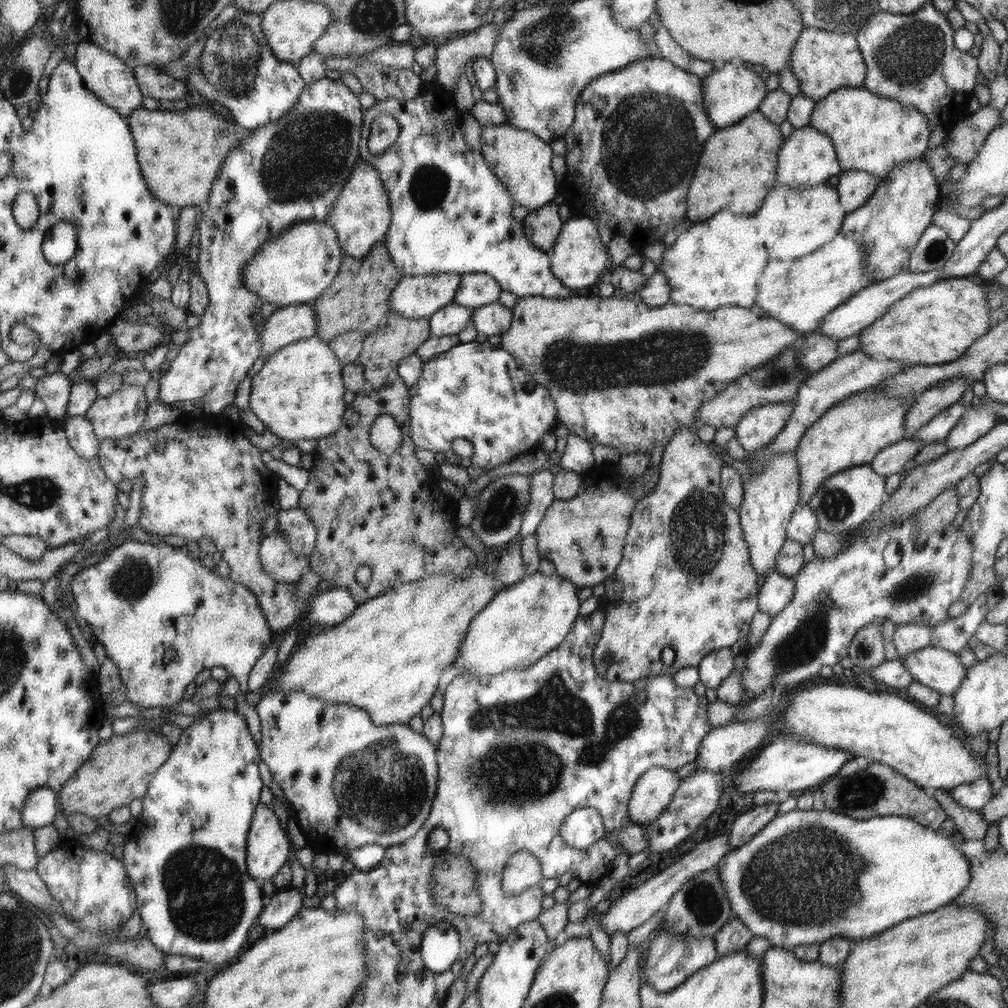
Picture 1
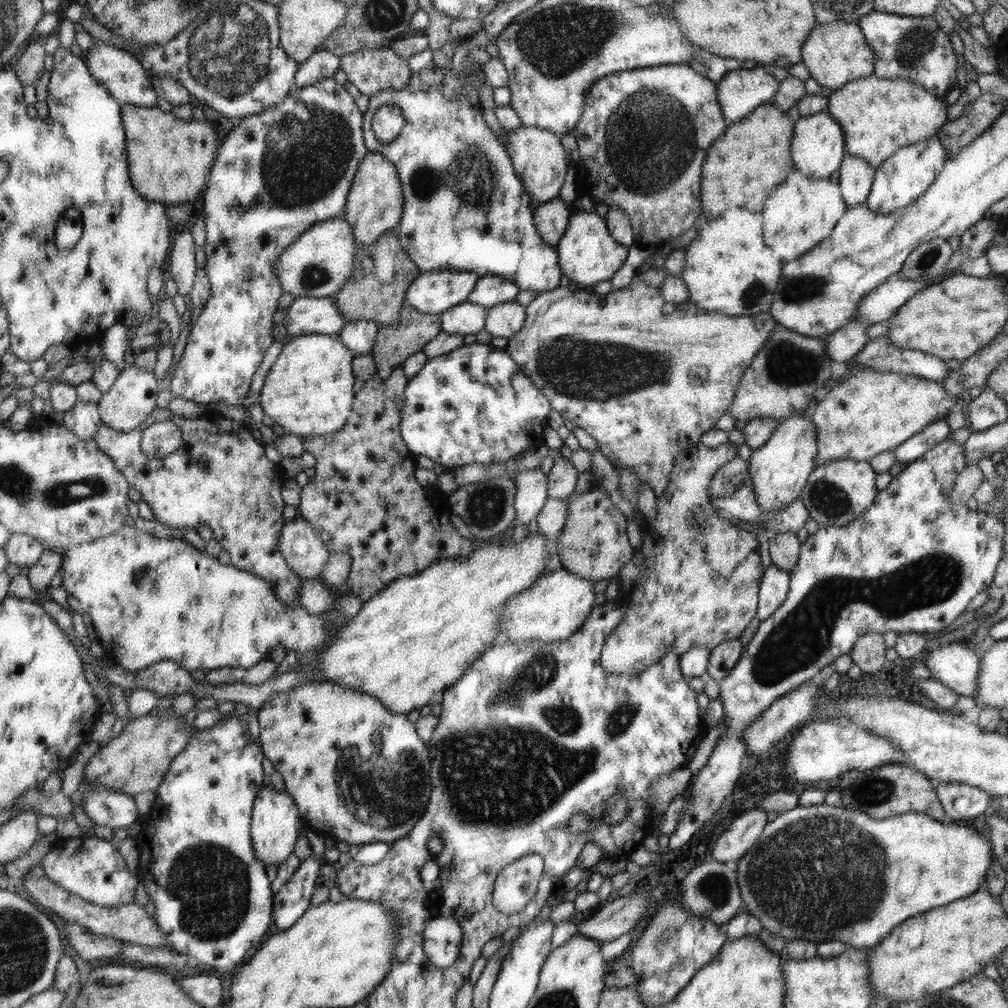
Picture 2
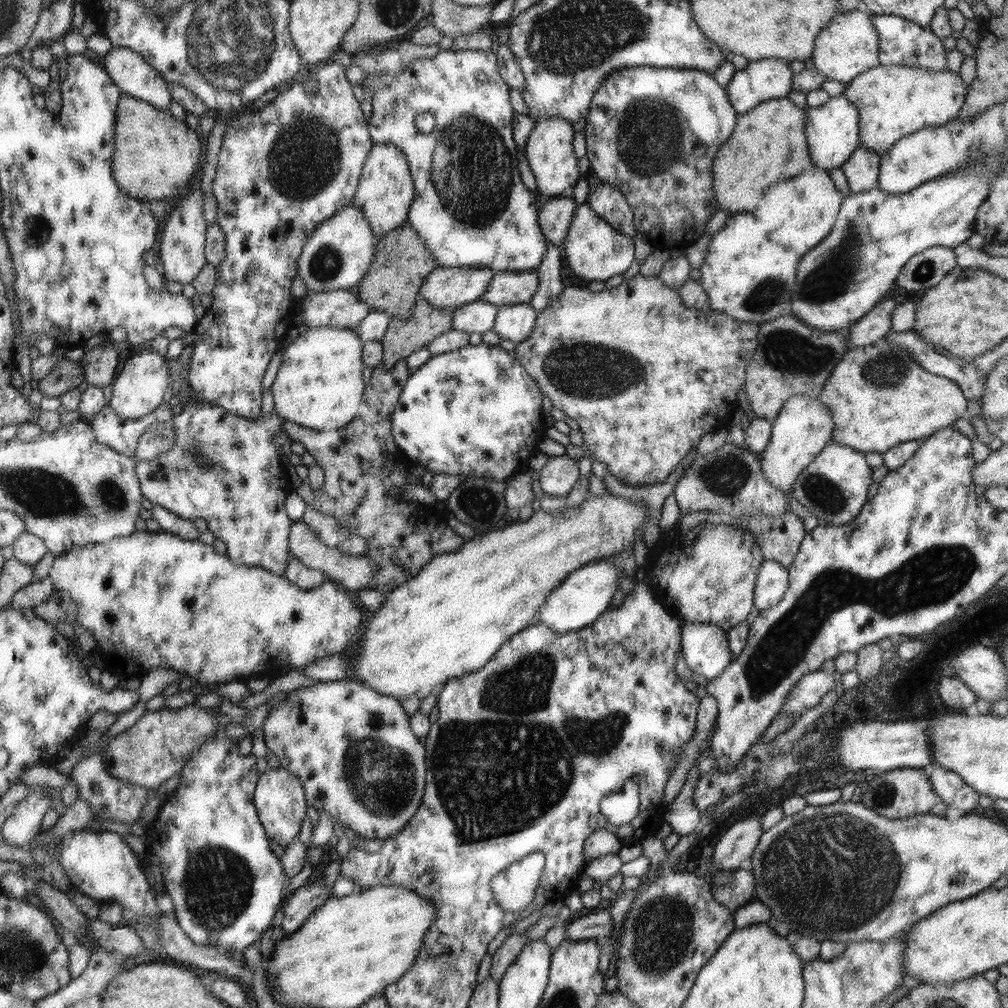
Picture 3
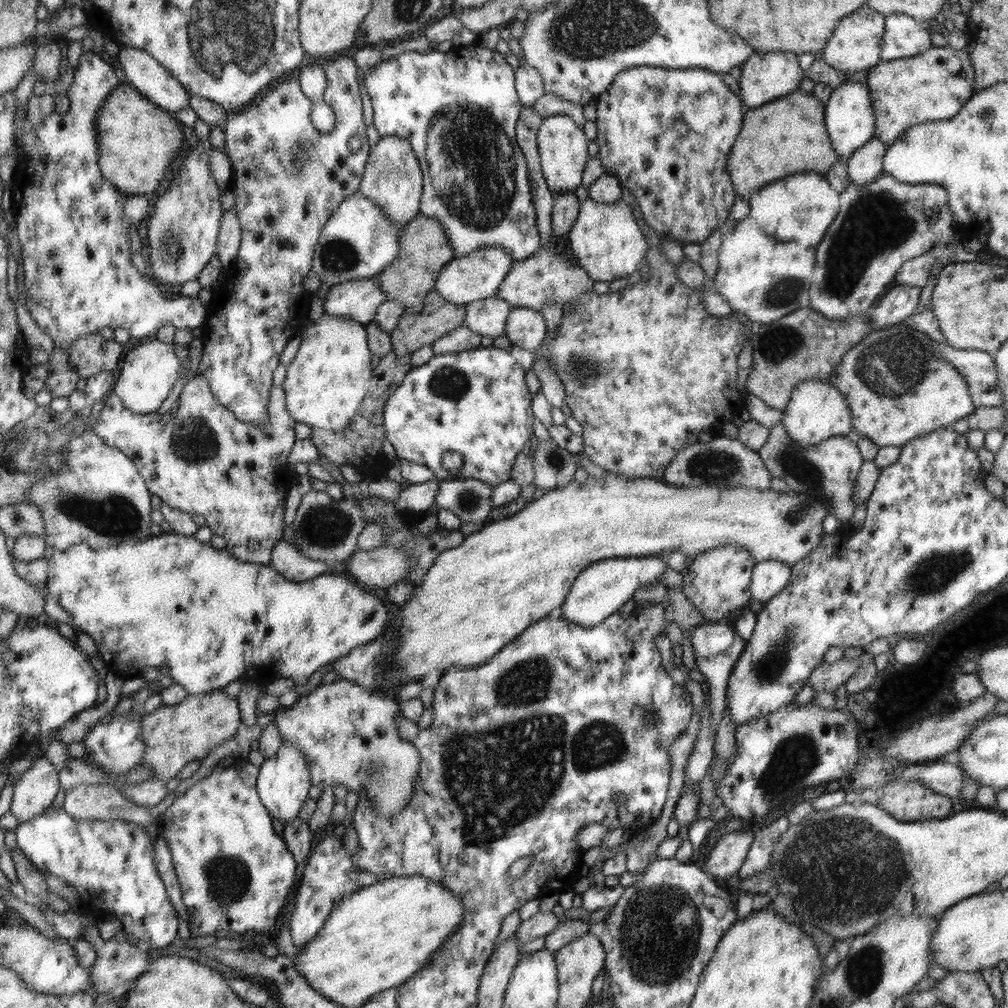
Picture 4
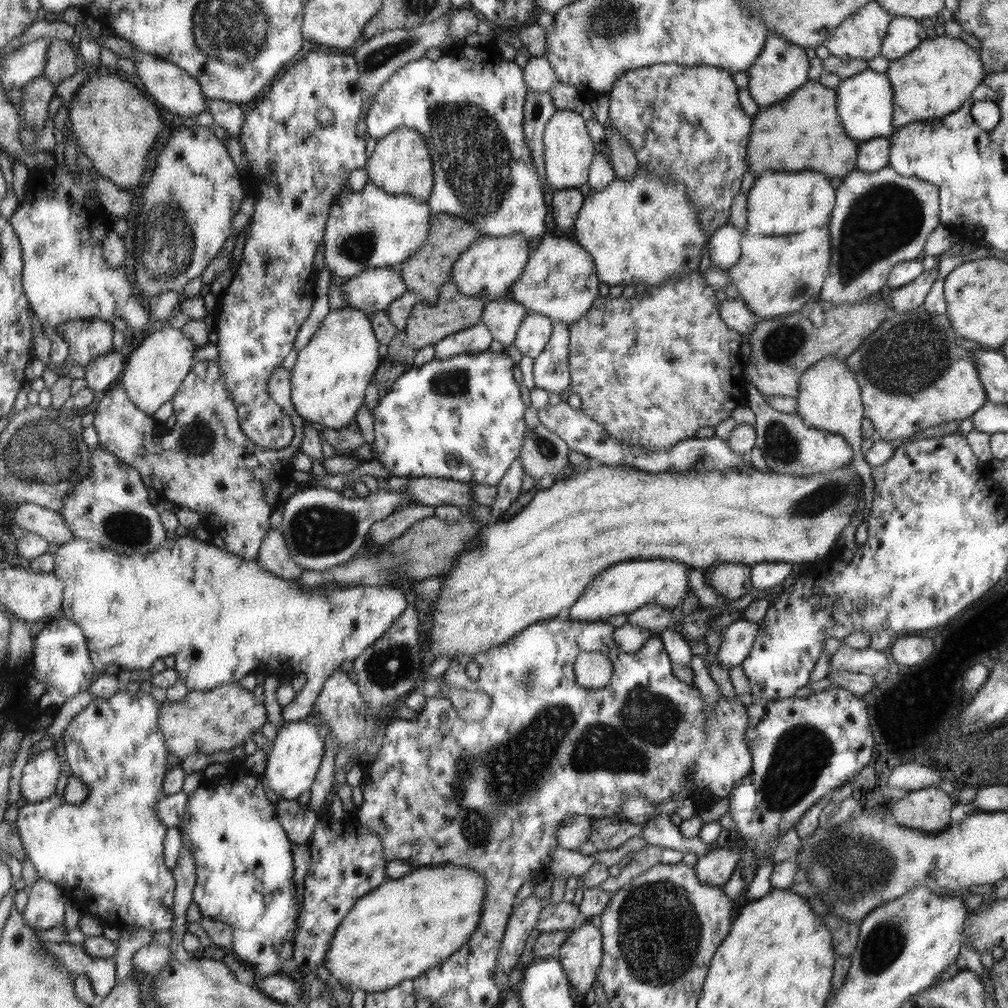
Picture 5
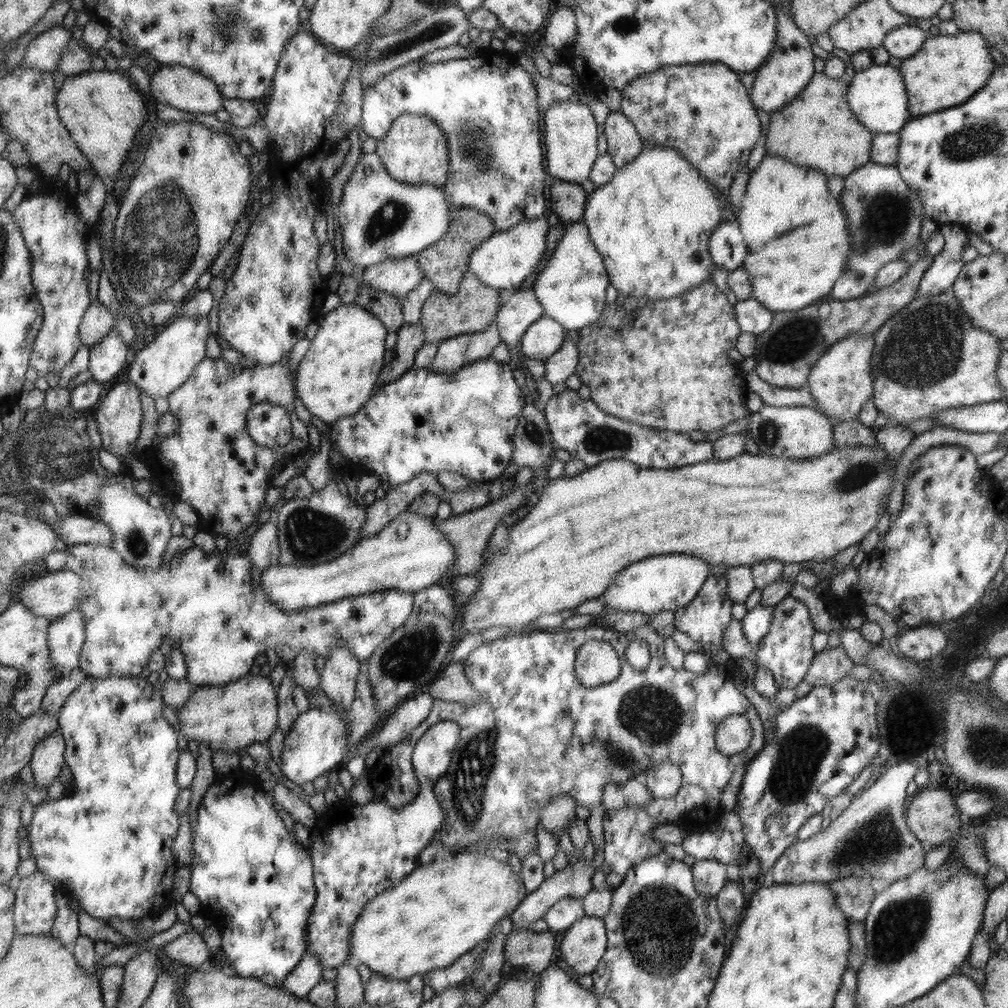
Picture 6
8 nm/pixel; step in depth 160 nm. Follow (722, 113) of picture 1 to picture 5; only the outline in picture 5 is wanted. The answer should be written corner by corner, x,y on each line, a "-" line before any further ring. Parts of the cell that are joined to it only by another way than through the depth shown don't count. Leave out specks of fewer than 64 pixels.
772,34
767,36
767,42
762,52
755,60
748,73
748,90
759,107
775,105
789,97
798,90
805,82
808,82
808,70
810,60
806,56
806,48
791,44
783,36

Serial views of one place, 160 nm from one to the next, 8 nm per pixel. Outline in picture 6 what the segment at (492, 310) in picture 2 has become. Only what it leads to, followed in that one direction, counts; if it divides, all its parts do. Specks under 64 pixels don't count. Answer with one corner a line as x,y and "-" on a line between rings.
542,316
522,336
520,353
544,361
564,346
567,334
568,331
556,319

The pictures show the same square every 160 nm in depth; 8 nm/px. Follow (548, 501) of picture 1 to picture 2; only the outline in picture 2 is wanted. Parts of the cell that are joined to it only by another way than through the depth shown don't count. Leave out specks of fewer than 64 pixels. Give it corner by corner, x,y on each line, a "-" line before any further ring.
540,469
517,472
514,480
515,523
530,524
537,520
540,510
549,499
546,474

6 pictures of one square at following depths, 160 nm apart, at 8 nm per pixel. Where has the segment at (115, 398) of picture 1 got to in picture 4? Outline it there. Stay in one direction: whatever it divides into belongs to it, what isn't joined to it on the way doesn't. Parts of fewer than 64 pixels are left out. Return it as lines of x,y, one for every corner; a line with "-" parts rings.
152,339
143,340
138,348
130,350
118,369
119,381
116,382
113,393
134,414
150,414
156,412
162,406
162,402
168,398
170,390
182,372
182,362
174,354
172,344

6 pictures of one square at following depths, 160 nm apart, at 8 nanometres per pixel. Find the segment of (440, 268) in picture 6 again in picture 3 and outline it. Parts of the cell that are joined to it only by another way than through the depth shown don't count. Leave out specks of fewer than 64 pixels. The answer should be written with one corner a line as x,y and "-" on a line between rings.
410,225
392,230
391,233
381,237
375,249
375,261
364,276
363,281
354,287
359,295
359,301
368,305
372,311
385,312
391,318
408,319
419,298
419,290
427,281
428,274
438,268
434,258
420,235

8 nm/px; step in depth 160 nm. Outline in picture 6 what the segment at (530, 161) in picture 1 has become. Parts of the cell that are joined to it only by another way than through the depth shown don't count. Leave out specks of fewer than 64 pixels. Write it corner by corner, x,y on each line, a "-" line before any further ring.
578,100
553,102
545,109
544,146
547,147
547,169
554,180
582,184
587,181
596,160
596,138
598,123
590,106

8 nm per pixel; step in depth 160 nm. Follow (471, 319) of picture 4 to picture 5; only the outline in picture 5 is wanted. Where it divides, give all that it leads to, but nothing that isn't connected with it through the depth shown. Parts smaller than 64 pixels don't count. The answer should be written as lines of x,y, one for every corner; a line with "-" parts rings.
508,298
487,301
483,308
481,322
492,331
495,340
504,346
505,352
514,346
516,332
529,310

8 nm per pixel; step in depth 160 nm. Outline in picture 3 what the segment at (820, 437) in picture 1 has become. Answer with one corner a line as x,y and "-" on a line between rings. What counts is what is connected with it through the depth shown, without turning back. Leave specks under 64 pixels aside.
886,338
864,348
846,351
817,399
832,415
834,428
830,441
862,453
884,453
900,443
926,439
936,430
952,426
967,413
967,398
955,382
924,370
906,349
894,349

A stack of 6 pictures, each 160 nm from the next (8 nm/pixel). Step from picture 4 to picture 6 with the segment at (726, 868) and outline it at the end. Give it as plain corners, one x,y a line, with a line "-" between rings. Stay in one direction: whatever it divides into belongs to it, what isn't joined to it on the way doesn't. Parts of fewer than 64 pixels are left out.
697,860
691,869
694,871
695,886
705,897
720,893
729,880
726,877
726,863
715,860

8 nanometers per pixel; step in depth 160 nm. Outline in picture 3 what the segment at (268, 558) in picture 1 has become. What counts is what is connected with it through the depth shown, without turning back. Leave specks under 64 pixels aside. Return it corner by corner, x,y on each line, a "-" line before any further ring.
293,521
290,530
290,554
295,556
306,568
312,570
321,570
330,581
344,586
346,590
360,590
369,588
373,574
379,571
379,568
371,561
369,556
348,556
340,552
337,547
330,547
322,542
317,536
317,532
310,528
304,521

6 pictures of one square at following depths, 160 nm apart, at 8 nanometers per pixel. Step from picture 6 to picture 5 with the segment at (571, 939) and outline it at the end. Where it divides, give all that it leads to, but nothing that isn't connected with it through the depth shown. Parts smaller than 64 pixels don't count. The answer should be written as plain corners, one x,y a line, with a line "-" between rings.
580,921
558,950
557,958
568,973
568,982
582,997
596,982
602,966
602,943
603,936
596,925

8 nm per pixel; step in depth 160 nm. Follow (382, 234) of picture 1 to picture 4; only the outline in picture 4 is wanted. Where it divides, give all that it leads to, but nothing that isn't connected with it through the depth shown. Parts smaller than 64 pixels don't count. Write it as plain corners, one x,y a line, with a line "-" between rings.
381,137
371,149
363,174
359,192
378,204
378,207
384,208
388,219
398,222
398,226
402,227
419,216
423,198
423,169
408,139

